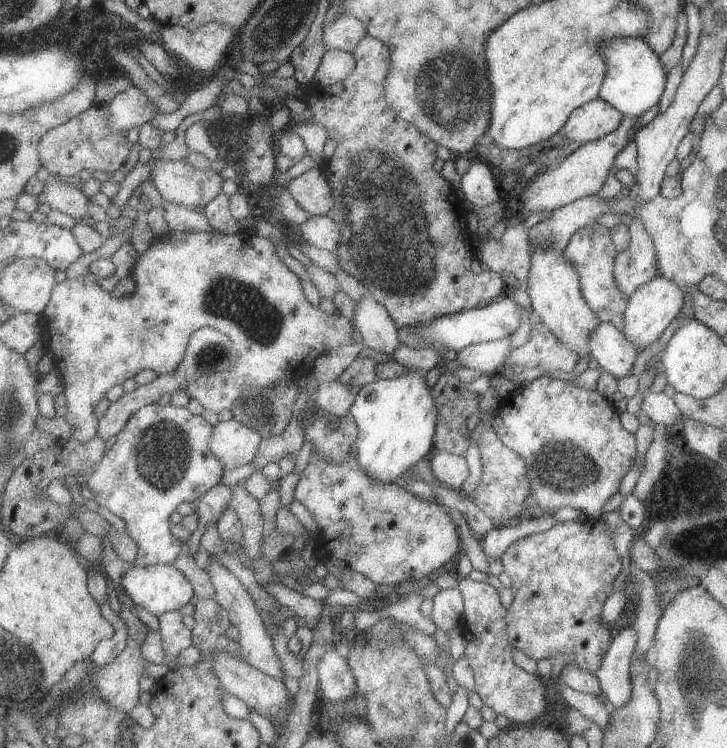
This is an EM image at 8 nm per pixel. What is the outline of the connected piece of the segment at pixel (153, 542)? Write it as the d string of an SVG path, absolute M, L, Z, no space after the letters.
M162 401L137 410L123 432L106 441L105 456L91 474L84 476L84 482L93 494L92 504L119 517L125 523L126 532L137 542L137 560L123 561L123 573L133 566L170 564L181 556L185 540L171 534L171 514L185 502L200 500L213 486L220 484L223 473L228 470L211 450L213 434L215 426L203 416L193 414L187 406L177 408Z

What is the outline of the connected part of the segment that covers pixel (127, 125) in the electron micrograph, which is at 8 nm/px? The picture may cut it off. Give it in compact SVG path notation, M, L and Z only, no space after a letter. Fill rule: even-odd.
M132 86L110 102L109 130L128 132L137 126L143 127L149 120L159 119L157 109L141 88Z

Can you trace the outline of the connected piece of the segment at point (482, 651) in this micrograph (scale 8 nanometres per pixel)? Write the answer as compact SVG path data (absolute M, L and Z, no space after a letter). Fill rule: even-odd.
M467 576L459 577L462 595L462 636L465 639L463 656L467 658L474 678L477 693L484 706L489 706L495 715L507 718L510 725L527 726L537 723L547 710L544 680L537 675L523 672L511 660L508 634L505 634L505 610L499 604L495 588L487 582L474 582Z

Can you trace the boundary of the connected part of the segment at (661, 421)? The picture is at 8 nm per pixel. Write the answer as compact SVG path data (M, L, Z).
M648 391L644 394L640 410L654 425L673 426L684 420L675 402L661 391Z

